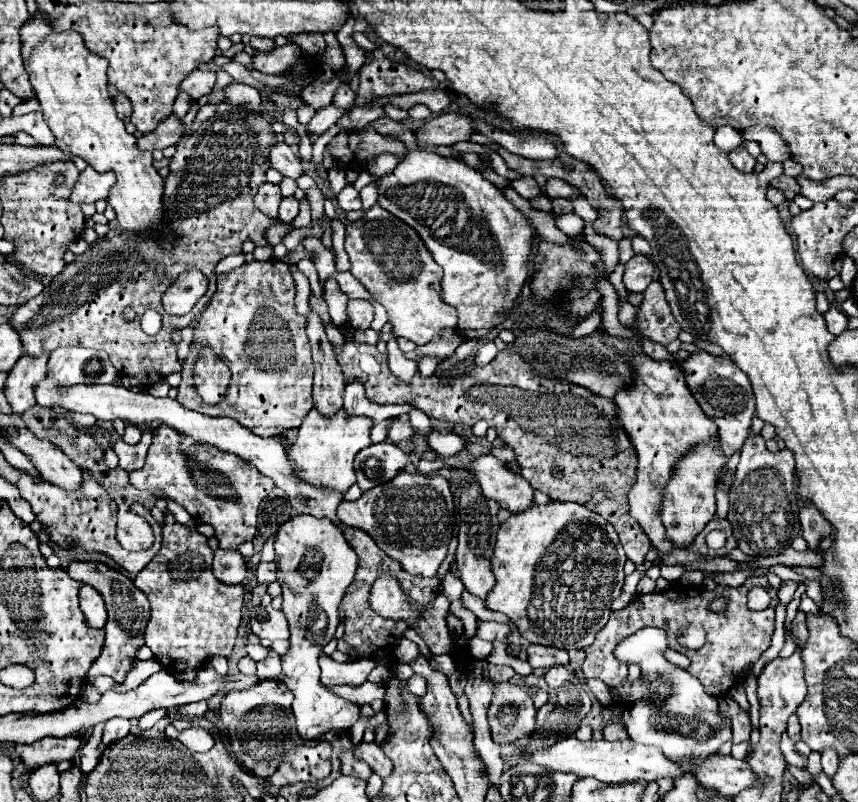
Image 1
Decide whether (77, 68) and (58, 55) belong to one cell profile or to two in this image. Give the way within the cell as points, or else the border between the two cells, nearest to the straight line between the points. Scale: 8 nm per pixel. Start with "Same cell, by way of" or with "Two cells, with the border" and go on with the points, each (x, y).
Same cell, by way of (67, 66)

